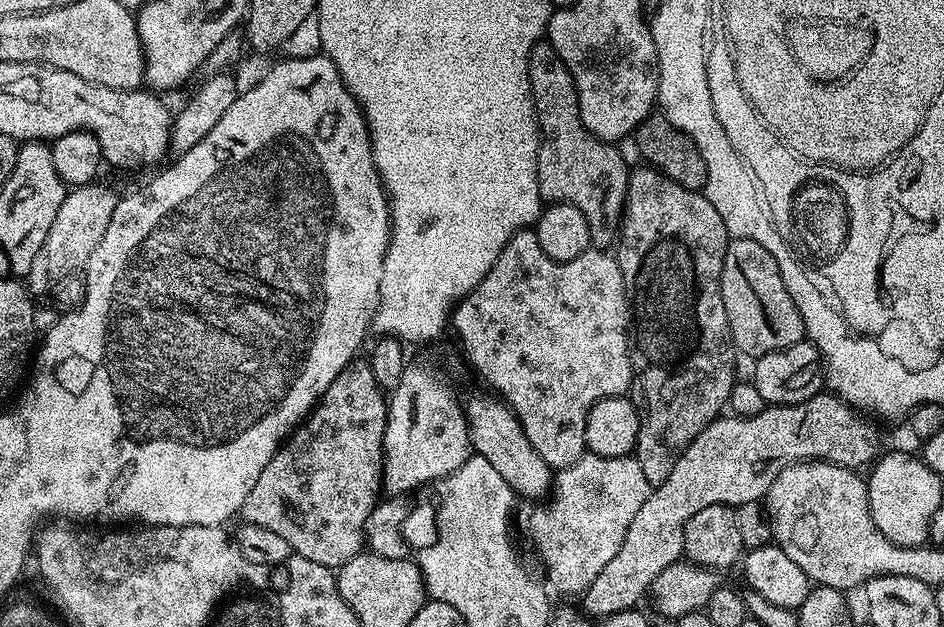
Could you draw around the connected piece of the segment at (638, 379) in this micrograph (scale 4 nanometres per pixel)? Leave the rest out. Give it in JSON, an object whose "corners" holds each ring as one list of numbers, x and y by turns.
{"corners":[[651,166,639,167,633,167,628,173,628,189,624,199,624,210,614,255,622,270,624,289,628,295,628,307,630,309,630,351,632,353,632,367,635,369,630,399,640,415,634,455,638,466,642,466,642,474,646,474,646,482,649,486,655,486,666,482,670,470,674,470,674,462,678,462,678,458,688,449,690,442,694,442,694,438,698,438,701,430,725,411,730,398,730,390,737,379,736,359,738,359,738,353,732,342,730,326,726,318,726,306,722,302,722,286,720,285,722,262,726,258,730,239,726,226,722,226,722,217,719,216,718,210,714,210,714,206,710,206,710,202,704,197,703,191,686,190,682,186,678,186,678,182,666,178]]}

